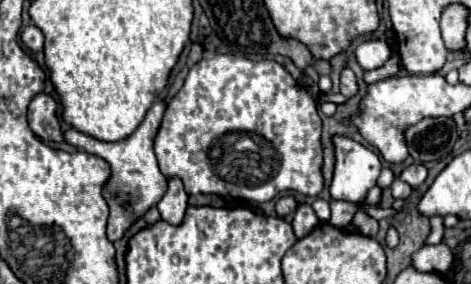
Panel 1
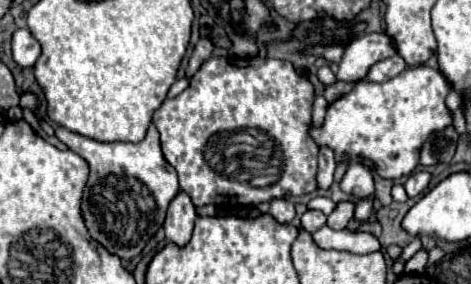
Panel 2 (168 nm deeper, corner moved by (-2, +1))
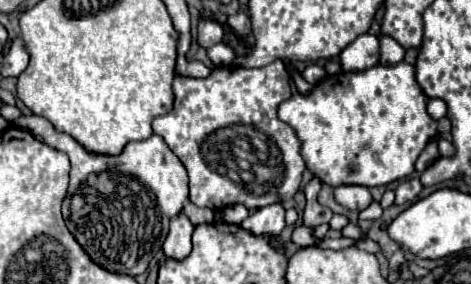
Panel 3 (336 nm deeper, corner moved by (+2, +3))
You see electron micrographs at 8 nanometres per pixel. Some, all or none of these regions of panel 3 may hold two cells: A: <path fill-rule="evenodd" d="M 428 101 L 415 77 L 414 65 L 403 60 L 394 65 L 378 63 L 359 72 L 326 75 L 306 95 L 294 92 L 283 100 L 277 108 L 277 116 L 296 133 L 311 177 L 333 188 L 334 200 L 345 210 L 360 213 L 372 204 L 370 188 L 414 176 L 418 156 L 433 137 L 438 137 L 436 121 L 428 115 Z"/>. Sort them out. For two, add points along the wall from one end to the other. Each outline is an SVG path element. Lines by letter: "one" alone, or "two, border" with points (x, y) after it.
A: two, border (333, 189), (343, 184), (357, 184), (368, 189)

